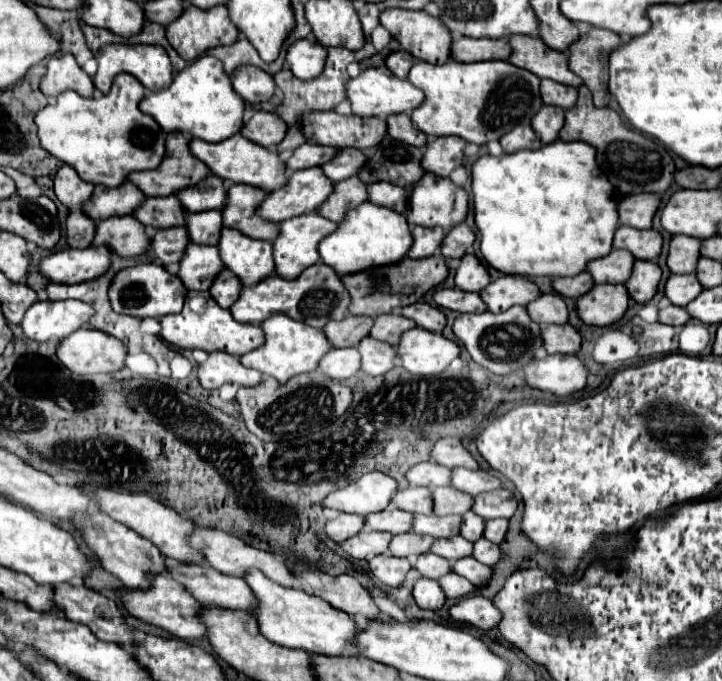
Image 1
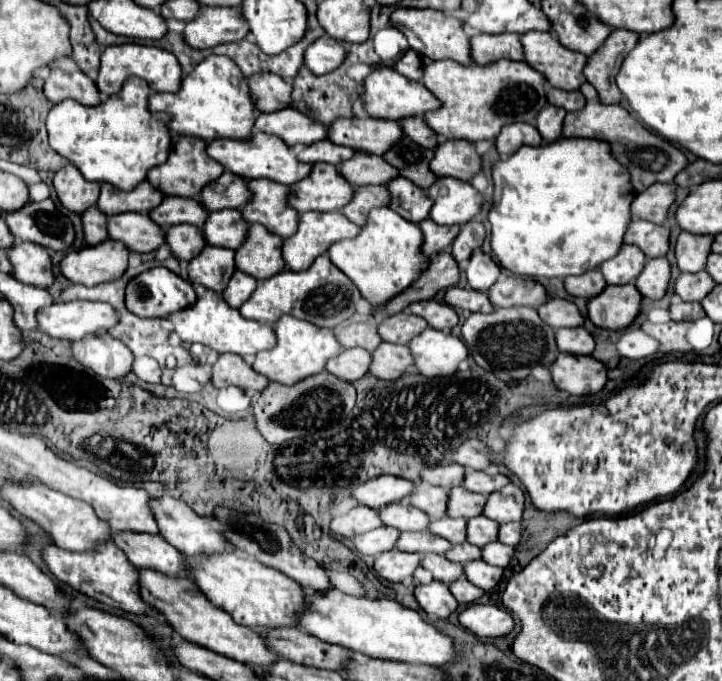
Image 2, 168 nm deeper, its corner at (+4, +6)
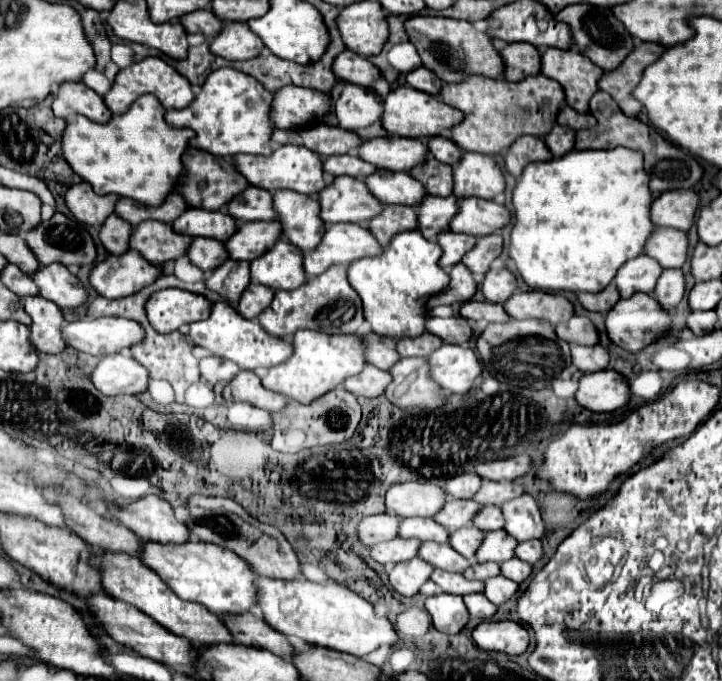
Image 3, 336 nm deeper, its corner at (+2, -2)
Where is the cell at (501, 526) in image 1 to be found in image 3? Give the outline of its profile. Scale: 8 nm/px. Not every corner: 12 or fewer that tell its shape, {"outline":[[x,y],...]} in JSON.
{"outline":[[538,539],[518,543],[516,557],[536,565],[544,555]]}

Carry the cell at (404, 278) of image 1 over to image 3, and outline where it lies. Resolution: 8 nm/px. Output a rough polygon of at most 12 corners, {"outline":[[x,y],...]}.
{"outline":[[458,263],[450,271],[450,287],[428,301],[428,307],[472,299],[476,283]]}

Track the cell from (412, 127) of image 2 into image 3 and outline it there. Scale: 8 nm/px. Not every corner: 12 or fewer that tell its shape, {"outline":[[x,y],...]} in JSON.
{"outline":[[430,137],[430,153],[448,165],[458,165],[462,151],[446,137]]}

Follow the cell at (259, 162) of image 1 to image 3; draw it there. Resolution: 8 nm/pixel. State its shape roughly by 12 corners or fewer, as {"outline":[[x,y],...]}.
{"outline":[[282,145],[270,157],[236,155],[250,185],[316,195],[322,157]]}

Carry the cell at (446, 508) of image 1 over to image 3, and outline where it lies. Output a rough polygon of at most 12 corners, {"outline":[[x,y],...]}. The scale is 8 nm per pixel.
{"outline":[[482,507],[474,527],[482,531],[504,529],[500,507]]}

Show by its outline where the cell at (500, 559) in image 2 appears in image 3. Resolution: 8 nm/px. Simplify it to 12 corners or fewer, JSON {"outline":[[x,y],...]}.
{"outline":[[518,557],[500,565],[502,575],[516,583],[532,575],[532,565]]}

